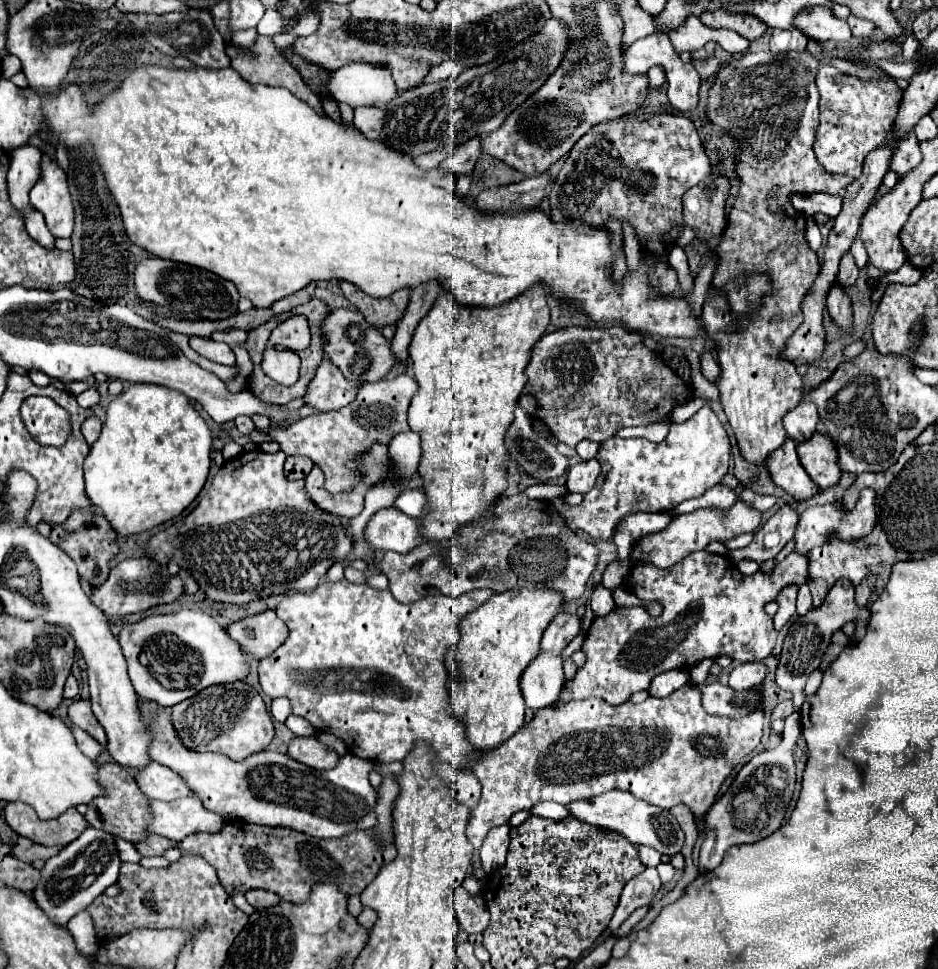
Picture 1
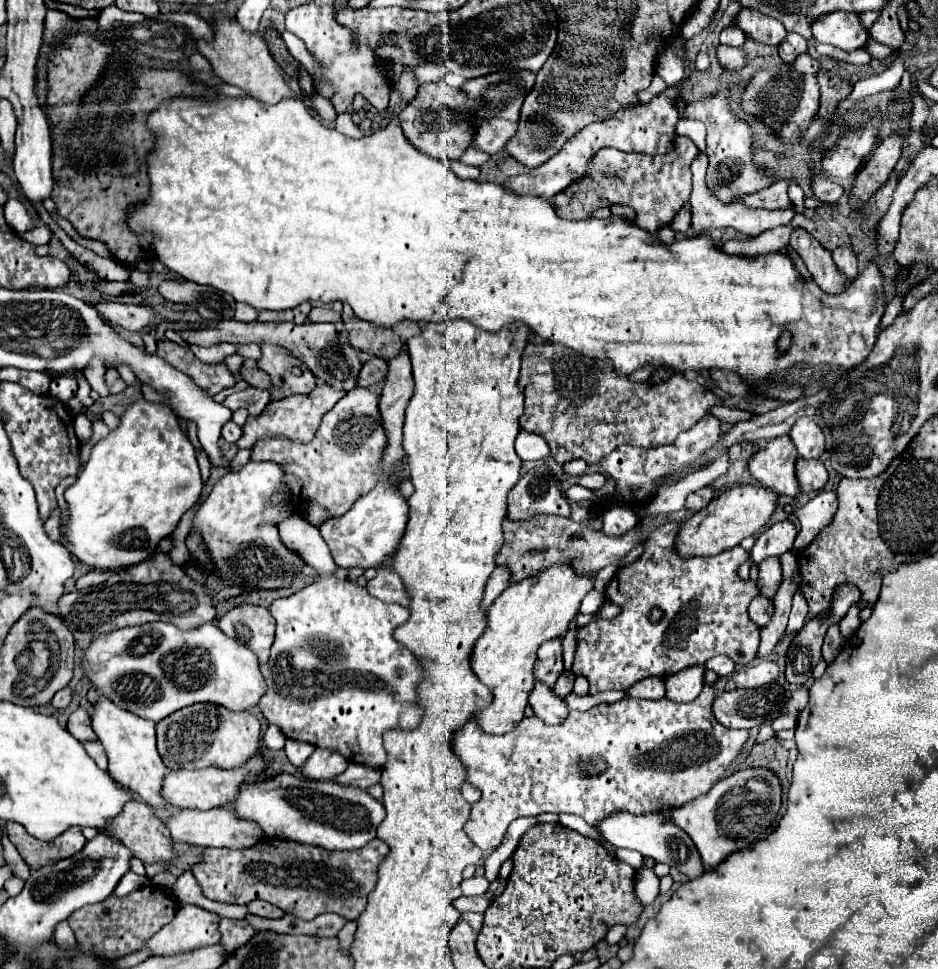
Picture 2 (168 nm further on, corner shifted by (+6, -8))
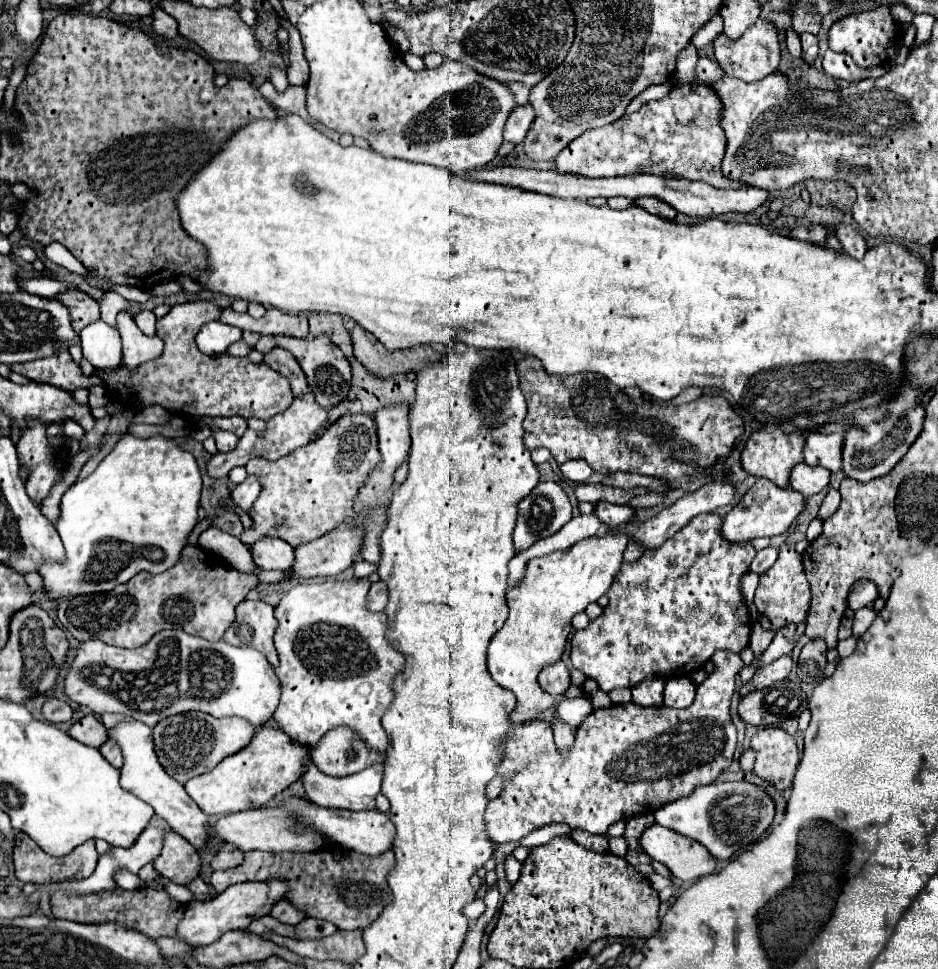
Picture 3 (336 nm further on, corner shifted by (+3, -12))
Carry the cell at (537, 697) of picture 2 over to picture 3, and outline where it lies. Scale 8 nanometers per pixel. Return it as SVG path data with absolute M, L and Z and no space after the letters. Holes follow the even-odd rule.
M552 716L550 722L552 722L552 728L554 728L554 744L556 744L558 752L562 756L566 756L570 752L570 744L574 744L574 732L576 732L576 728L560 722L556 716Z

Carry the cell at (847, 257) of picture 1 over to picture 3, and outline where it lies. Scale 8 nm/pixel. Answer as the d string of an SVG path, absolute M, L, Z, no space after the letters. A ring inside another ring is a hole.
M838 224L838 226L834 226L834 234L838 236L838 240L842 244L842 250L846 254L850 254L850 256L854 256L858 260L866 254L866 240L850 224Z

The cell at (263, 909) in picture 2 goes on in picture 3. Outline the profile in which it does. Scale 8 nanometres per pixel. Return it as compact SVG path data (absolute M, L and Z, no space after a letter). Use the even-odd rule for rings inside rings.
M280 900L280 902L272 908L270 916L278 918L278 920L284 922L284 924L292 924L292 926L296 926L298 922L302 922L302 920L306 918L306 914L304 914L300 908L296 908L290 900Z

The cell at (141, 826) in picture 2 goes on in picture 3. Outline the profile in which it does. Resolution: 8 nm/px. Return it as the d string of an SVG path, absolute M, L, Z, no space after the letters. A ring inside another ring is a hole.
M168 832L164 838L162 854L154 860L154 868L178 886L188 886L200 876L202 860L192 844L188 844L176 832Z

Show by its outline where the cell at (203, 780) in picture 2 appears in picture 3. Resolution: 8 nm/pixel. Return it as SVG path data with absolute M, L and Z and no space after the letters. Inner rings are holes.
M262 726L256 730L254 740L242 748L242 752L226 756L226 760L222 760L214 770L188 780L184 788L208 816L252 810L264 806L278 792L300 780L302 772L306 772L308 758L310 748L304 744L294 744L294 740L290 740L290 736L286 736L280 728Z

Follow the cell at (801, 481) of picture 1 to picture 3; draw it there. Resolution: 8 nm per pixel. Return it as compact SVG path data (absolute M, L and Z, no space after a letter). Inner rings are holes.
M766 428L766 430L758 430L754 432L744 450L742 450L742 468L756 476L756 478L768 478L772 480L776 486L780 488L788 488L788 478L790 478L790 470L802 462L802 448L804 448L804 436L798 432L784 432L782 428Z

